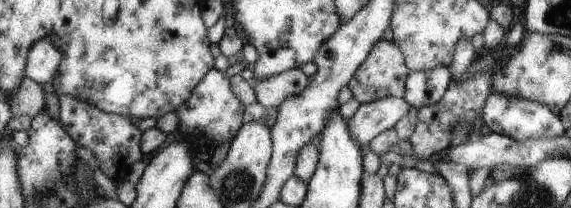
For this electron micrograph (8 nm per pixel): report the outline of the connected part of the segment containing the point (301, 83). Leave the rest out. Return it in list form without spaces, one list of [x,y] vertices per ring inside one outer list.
[[[291,68],[265,80],[253,79],[253,92],[256,102],[267,110],[277,108],[289,96],[297,96],[306,88],[307,83],[305,74],[300,69]]]

